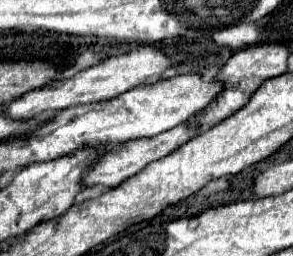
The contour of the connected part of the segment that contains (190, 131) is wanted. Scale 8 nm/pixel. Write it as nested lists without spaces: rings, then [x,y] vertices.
[[[188,120],[186,124],[178,124],[176,128],[172,130],[166,130],[158,136],[152,136],[152,138],[136,138],[136,140],[128,140],[128,142],[122,142],[122,144],[116,144],[116,146],[110,146],[108,152],[104,154],[104,158],[84,176],[84,186],[94,186],[94,184],[104,184],[104,186],[118,186],[120,182],[124,182],[126,178],[138,174],[140,170],[144,170],[150,162],[154,160],[160,160],[168,154],[172,154],[174,150],[178,150],[184,142],[188,142],[190,138],[198,136],[202,130],[202,126],[196,122],[196,120]]]

